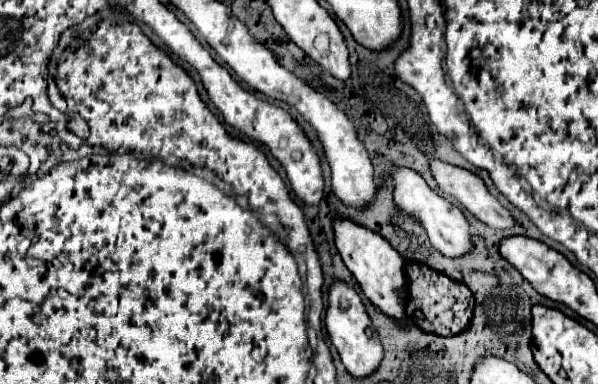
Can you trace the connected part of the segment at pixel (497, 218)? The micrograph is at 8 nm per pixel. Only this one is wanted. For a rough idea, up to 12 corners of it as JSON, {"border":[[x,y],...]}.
{"border":[[431,161],[445,195],[493,229],[515,227],[513,215],[467,169]]}

